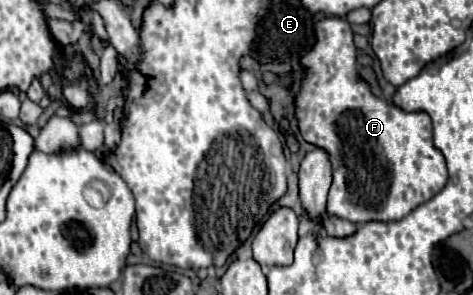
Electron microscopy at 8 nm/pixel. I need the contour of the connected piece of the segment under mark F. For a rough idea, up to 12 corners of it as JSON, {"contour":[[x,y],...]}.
{"contour":[[348,21],[316,23],[300,135],[328,213],[402,219],[448,181],[432,123],[374,97]]}

